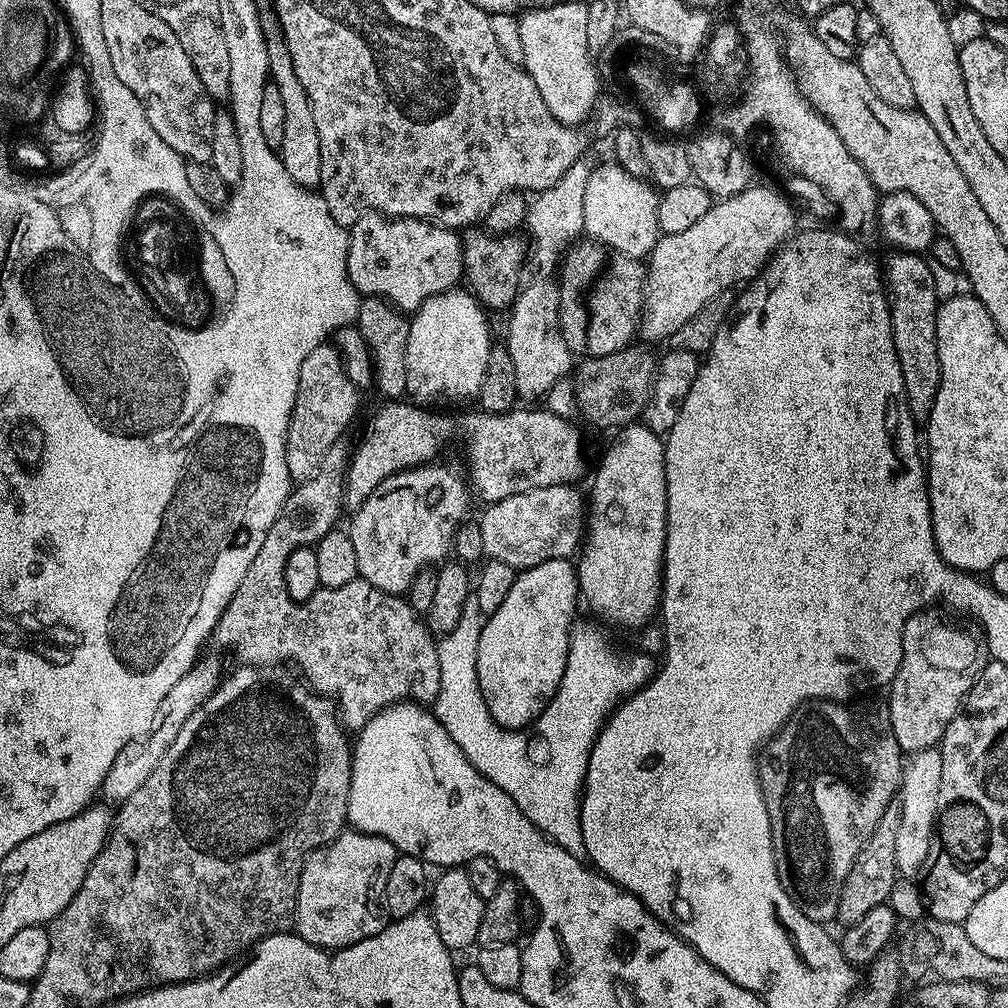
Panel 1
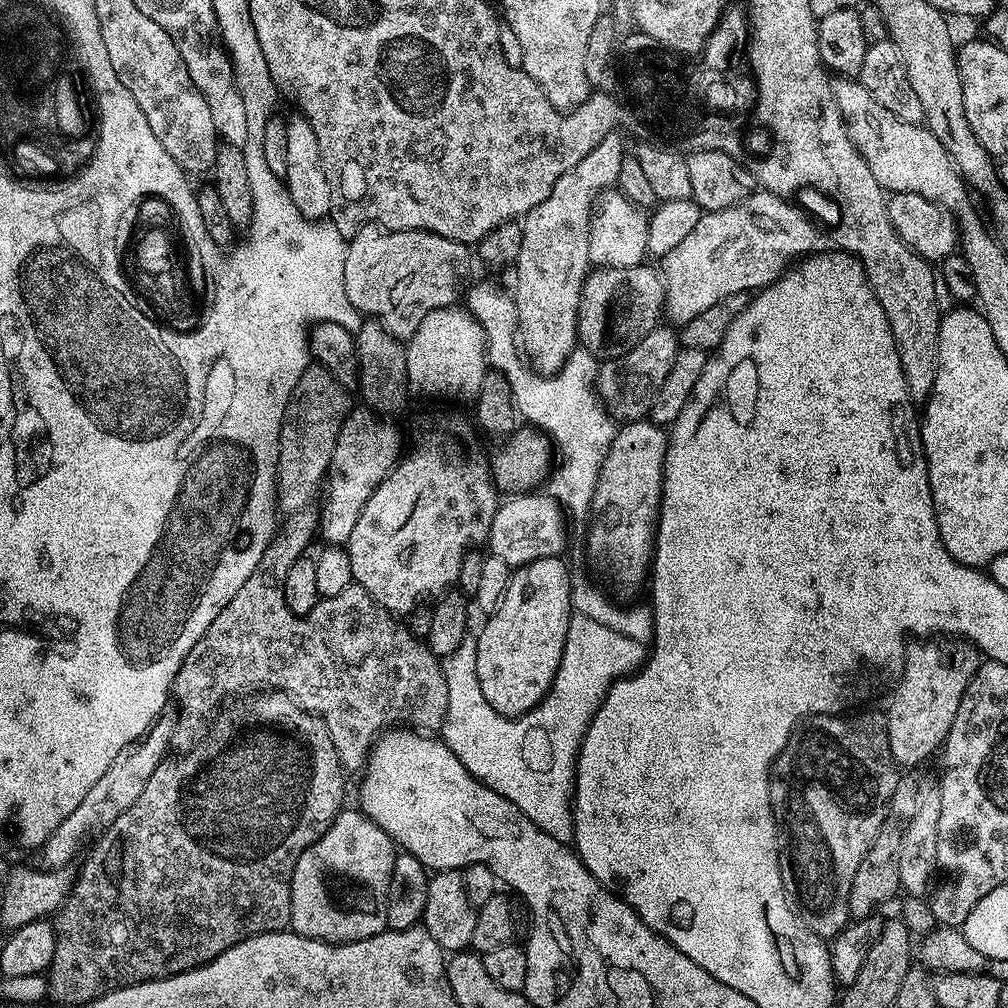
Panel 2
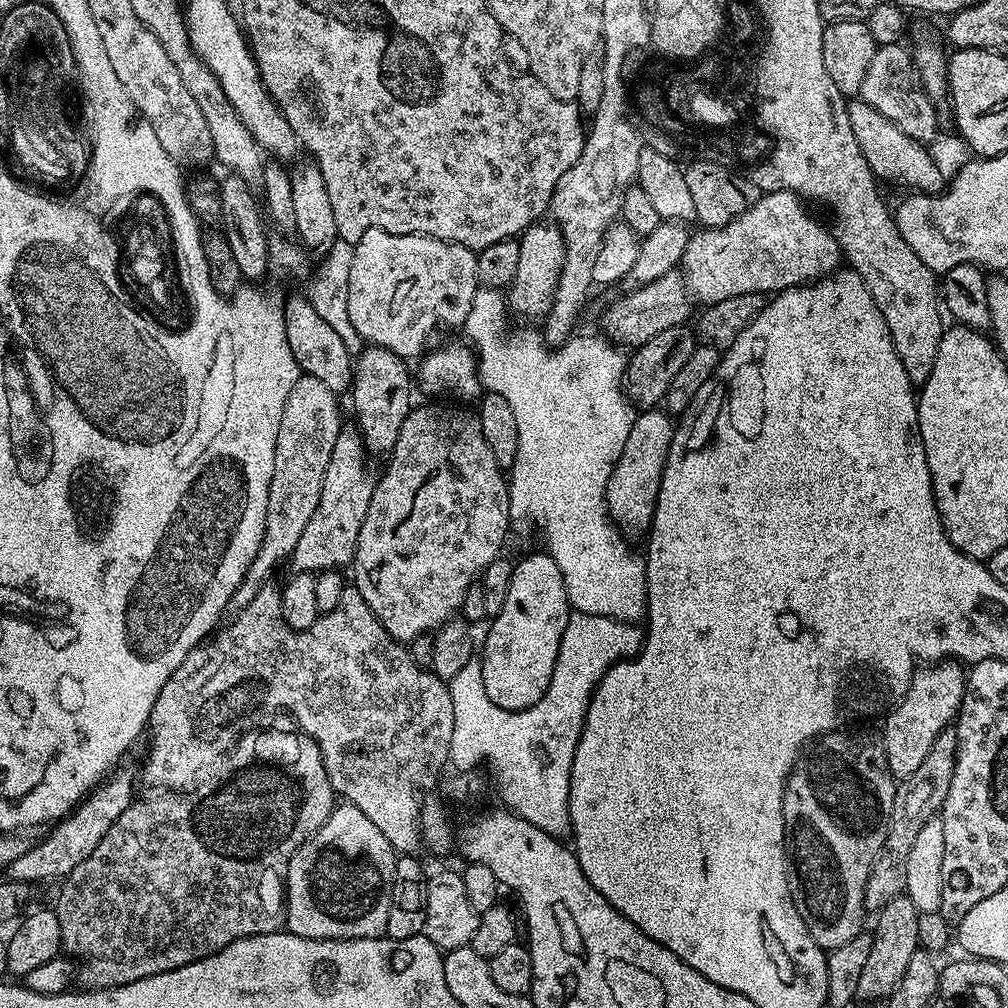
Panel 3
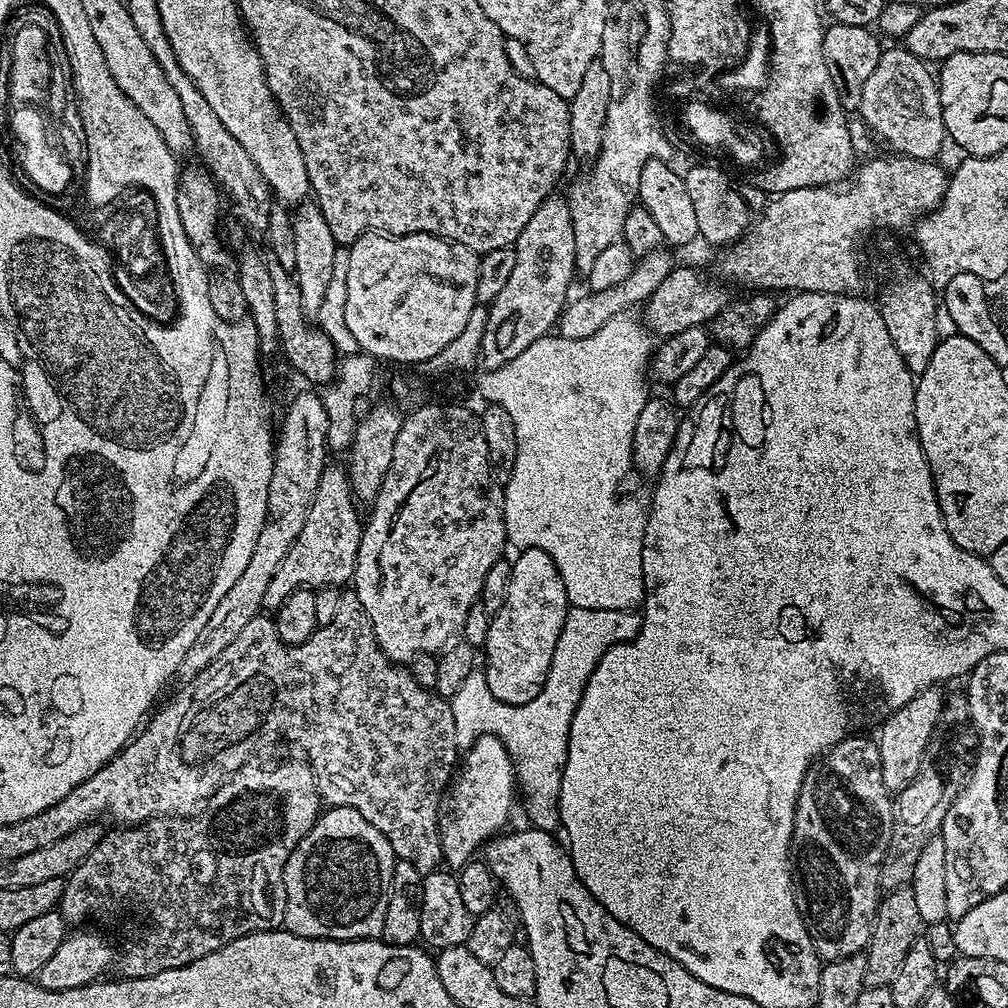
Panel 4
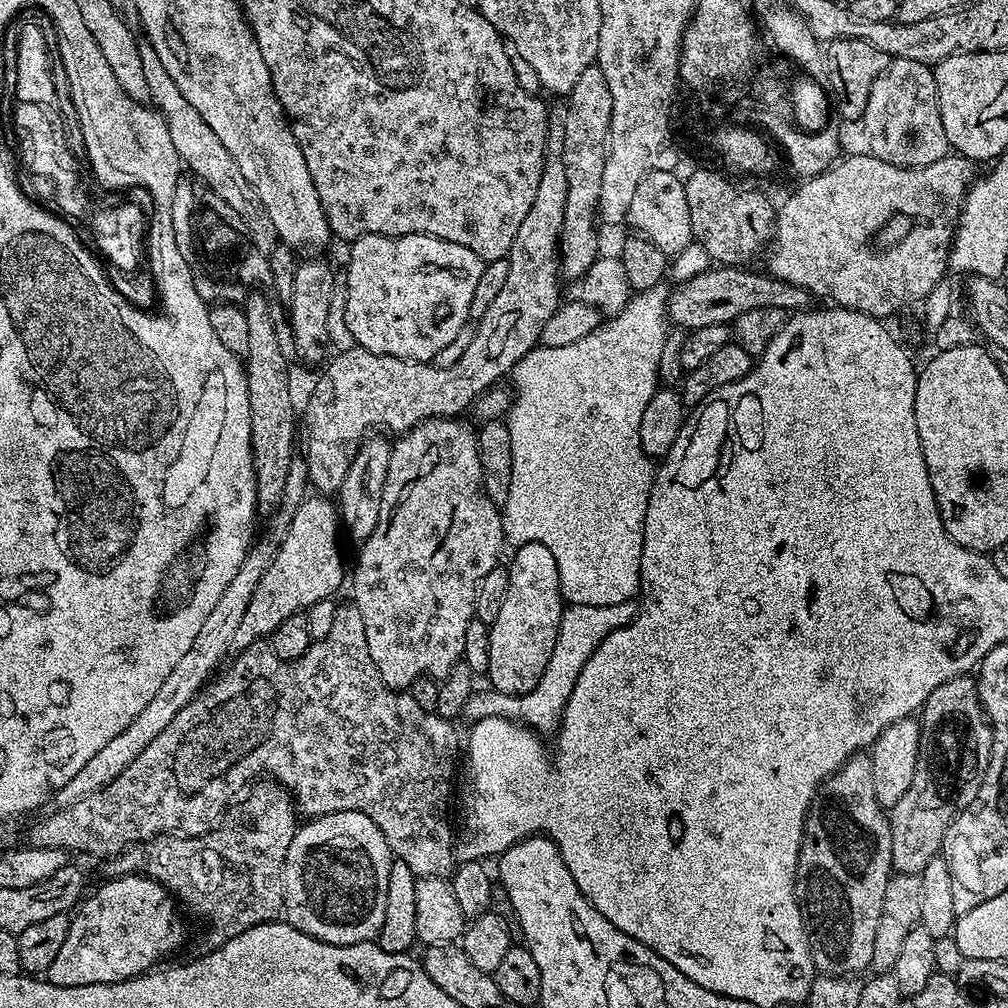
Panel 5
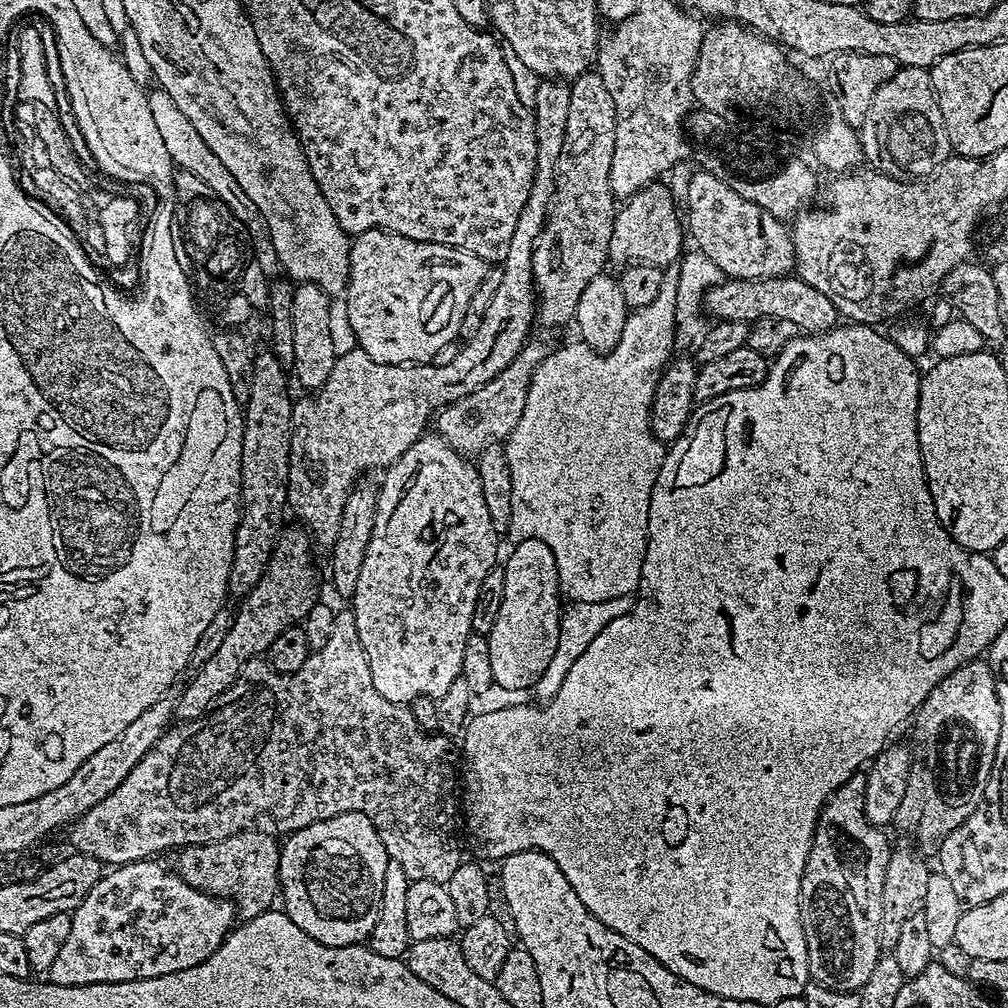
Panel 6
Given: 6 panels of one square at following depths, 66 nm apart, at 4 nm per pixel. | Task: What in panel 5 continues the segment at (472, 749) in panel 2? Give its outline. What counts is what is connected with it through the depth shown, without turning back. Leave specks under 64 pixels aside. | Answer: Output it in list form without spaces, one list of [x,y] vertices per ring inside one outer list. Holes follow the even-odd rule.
[[[632,600],[618,602],[614,606],[582,606],[581,604],[568,604],[560,613],[558,638],[554,642],[554,654],[548,663],[548,669],[542,674],[538,686],[526,696],[501,696],[495,690],[488,692],[473,691],[468,704],[463,710],[469,721],[475,722],[487,716],[501,716],[507,720],[515,720],[537,733],[555,733],[560,727],[560,719],[564,716],[566,702],[574,690],[574,682],[578,682],[578,674],[582,674],[582,666],[594,650],[604,641],[610,633],[619,628],[627,628],[638,611]]]

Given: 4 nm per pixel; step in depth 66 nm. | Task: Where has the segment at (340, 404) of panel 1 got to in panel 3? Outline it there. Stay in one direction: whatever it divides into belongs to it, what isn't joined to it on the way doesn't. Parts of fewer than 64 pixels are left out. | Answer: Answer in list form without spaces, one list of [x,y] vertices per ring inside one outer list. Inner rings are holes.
[[[300,375],[294,382],[294,390],[290,390],[290,398],[286,398],[286,406],[282,409],[282,422],[278,422],[278,442],[274,446],[274,478],[270,478],[270,498],[266,506],[266,530],[262,542],[258,546],[258,554],[254,554],[254,562],[246,570],[238,590],[234,590],[231,607],[239,610],[254,602],[254,594],[262,590],[264,584],[273,579],[272,571],[280,563],[291,557],[294,546],[298,546],[298,538],[302,538],[302,530],[306,530],[306,522],[314,514],[318,506],[318,498],[322,490],[322,478],[326,474],[326,465],[330,462],[330,454],[334,450],[334,442],[342,427],[340,421],[340,404],[337,393],[320,382],[317,378]]]

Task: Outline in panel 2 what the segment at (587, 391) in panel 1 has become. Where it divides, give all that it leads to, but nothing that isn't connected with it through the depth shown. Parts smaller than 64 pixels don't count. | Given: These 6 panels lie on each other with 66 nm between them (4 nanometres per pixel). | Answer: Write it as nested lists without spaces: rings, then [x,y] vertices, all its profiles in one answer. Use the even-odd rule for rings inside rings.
[[[657,326],[646,338],[642,338],[642,342],[634,346],[634,350],[615,357],[614,362],[599,365],[598,391],[613,420],[643,420],[651,413],[670,370],[676,365],[676,355],[682,347],[677,329],[672,326],[664,327]]]

